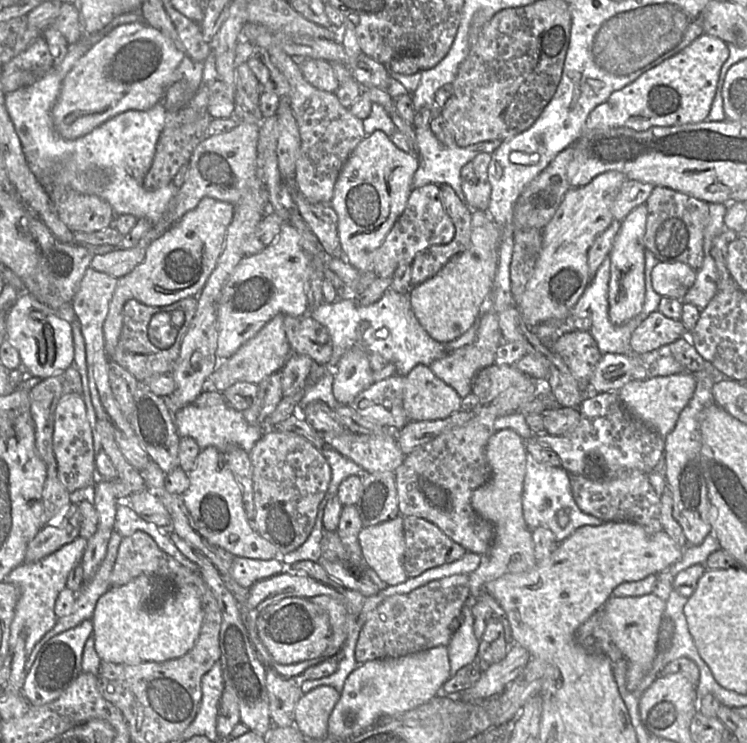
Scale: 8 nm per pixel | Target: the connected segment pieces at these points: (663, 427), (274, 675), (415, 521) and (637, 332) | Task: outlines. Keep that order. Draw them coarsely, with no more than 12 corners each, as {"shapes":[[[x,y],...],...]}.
{"shapes":[[[695,375],[631,379],[617,392],[665,438],[690,401]],[[266,667],[273,726],[295,725],[300,679]],[[404,516],[408,578],[453,562],[464,547],[426,519]],[[656,310],[629,343],[644,354],[686,335],[680,319]]]}

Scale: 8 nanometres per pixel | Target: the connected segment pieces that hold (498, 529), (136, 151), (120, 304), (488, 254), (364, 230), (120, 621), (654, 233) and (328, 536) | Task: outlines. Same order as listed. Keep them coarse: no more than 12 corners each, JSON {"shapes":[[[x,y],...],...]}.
{"shapes":[[[489,438],[487,483],[472,493],[495,535],[469,574],[471,597],[536,564],[522,509],[525,441]],[[61,75],[6,93],[43,187],[63,183],[156,224],[178,190],[144,187],[163,99],[76,140],[57,133]],[[204,197],[118,278],[103,327],[114,354],[123,309],[202,291],[236,205]],[[472,210],[469,247],[413,286],[412,309],[445,343],[475,322],[500,230]],[[376,130],[341,169],[330,204],[343,256],[371,270],[418,165]],[[155,581],[110,587],[92,617],[103,662],[184,656],[203,622],[185,585],[157,605]],[[651,192],[644,235],[659,261],[704,260],[709,203]],[[323,529],[320,565],[365,597],[380,590],[362,554]]]}

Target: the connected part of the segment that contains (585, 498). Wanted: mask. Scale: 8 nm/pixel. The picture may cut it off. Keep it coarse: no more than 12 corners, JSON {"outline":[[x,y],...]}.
{"outline":[[629,470],[603,483],[570,473],[574,500],[602,522],[662,530],[648,475]]}

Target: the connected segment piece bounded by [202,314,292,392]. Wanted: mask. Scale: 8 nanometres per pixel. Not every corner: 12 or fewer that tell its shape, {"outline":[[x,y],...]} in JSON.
{"outline":[[277,314],[203,384],[223,392],[259,385],[279,372],[292,349]]}

